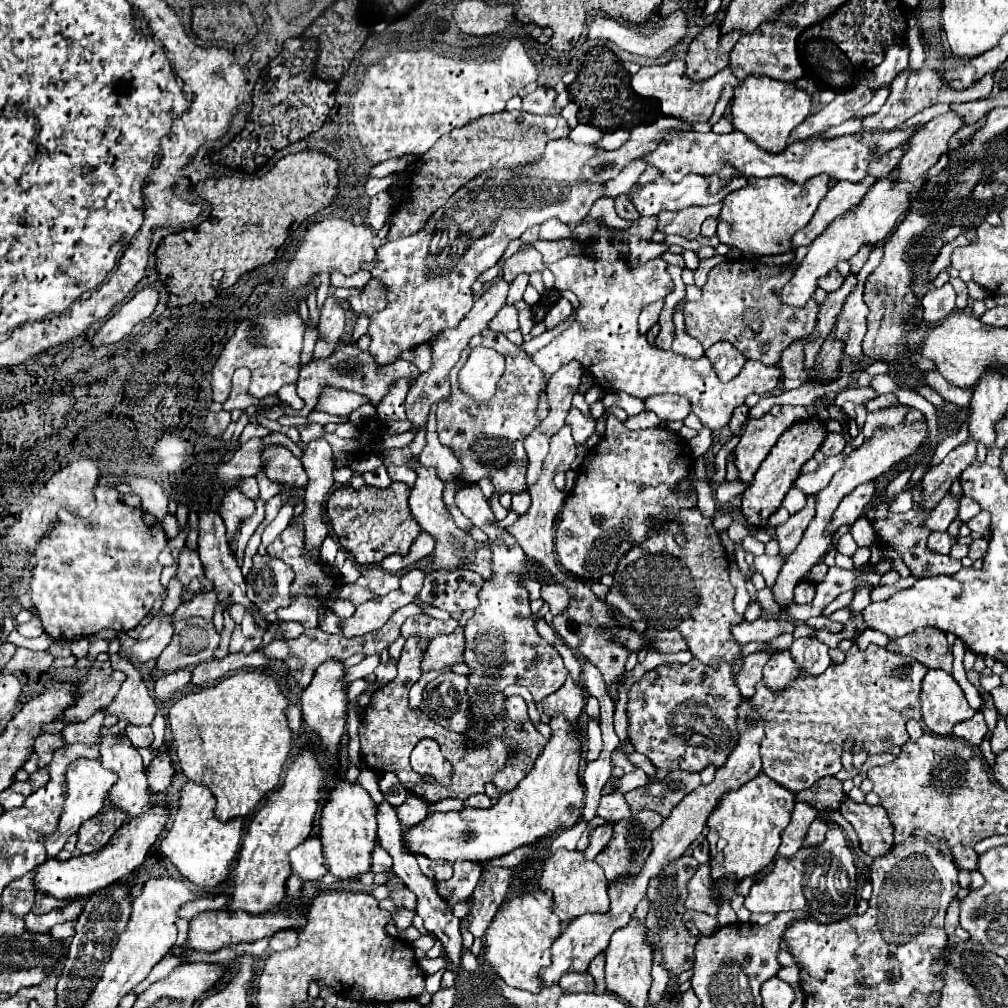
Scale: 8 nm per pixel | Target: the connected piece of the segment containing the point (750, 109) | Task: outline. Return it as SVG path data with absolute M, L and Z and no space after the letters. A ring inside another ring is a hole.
M746 78L746 82L742 82L742 90L738 90L738 94L732 98L730 114L736 130L744 132L758 148L776 154L784 150L790 132L810 114L810 94L806 90L798 90L790 82Z

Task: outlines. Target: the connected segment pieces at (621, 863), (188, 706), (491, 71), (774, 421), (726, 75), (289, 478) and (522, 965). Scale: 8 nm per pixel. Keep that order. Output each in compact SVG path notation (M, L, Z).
M642 810L614 824L610 842L596 856L596 862L604 868L610 882L626 874L626 870L638 870L638 866L642 866L642 858L650 854L650 834L662 820L658 812Z
M240 670L214 686L182 696L172 704L168 720L180 768L186 778L198 784L206 784L212 790L218 800L216 816L220 820L246 816L266 792L278 786L282 766L292 750L292 732L284 714L288 706L290 700L282 694L280 684L264 670Z
M512 38L508 46L500 52L500 58L492 60L460 60L434 54L430 50L398 50L382 58L378 64L370 66L364 74L364 80L354 94L354 128L364 150L366 160L376 166L390 158L400 156L420 156L430 150L434 142L450 132L452 128L464 126L468 120L474 120L484 114L502 112L508 98L518 94L526 84L538 80L536 64L528 58L526 48L518 38Z
M772 406L762 418L746 424L746 430L736 446L736 468L740 470L740 480L750 482L760 468L762 460L770 454L776 440L794 422L806 416L802 406Z
M670 60L666 64L656 64L656 66L642 66L634 76L632 76L632 88L636 94L644 98L656 98L660 100L660 110L664 116L682 116L686 120L696 120L696 122L708 122L718 98L722 96L722 90L726 84L732 84L732 88L738 88L740 82L734 78L730 66L720 70L708 80L694 82L692 78L686 76L686 64L684 60Z
M270 444L262 451L264 459L263 472L274 484L290 484L294 488L304 488L308 476L301 460L298 460L282 444Z
M540 888L534 892L524 890L500 904L484 932L482 958L508 986L536 994L542 988L538 982L538 970L550 964L550 946L560 932L560 918L550 910L550 894Z

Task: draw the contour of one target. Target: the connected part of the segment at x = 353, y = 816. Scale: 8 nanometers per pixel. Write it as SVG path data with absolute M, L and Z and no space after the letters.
M336 776L336 786L328 792L328 800L322 806L320 816L320 840L324 844L326 868L336 878L358 878L364 872L370 872L370 852L376 844L376 818L374 818L374 802L370 794L358 784L348 782Z

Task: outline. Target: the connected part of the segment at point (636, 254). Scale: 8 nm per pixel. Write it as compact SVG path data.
M632 236L630 238L630 252L626 258L629 266L636 266L646 262L646 260L652 260L656 256L660 256L662 252L666 252L668 248L662 246L662 244L654 244L654 242L646 242L646 240L640 240L638 236Z

